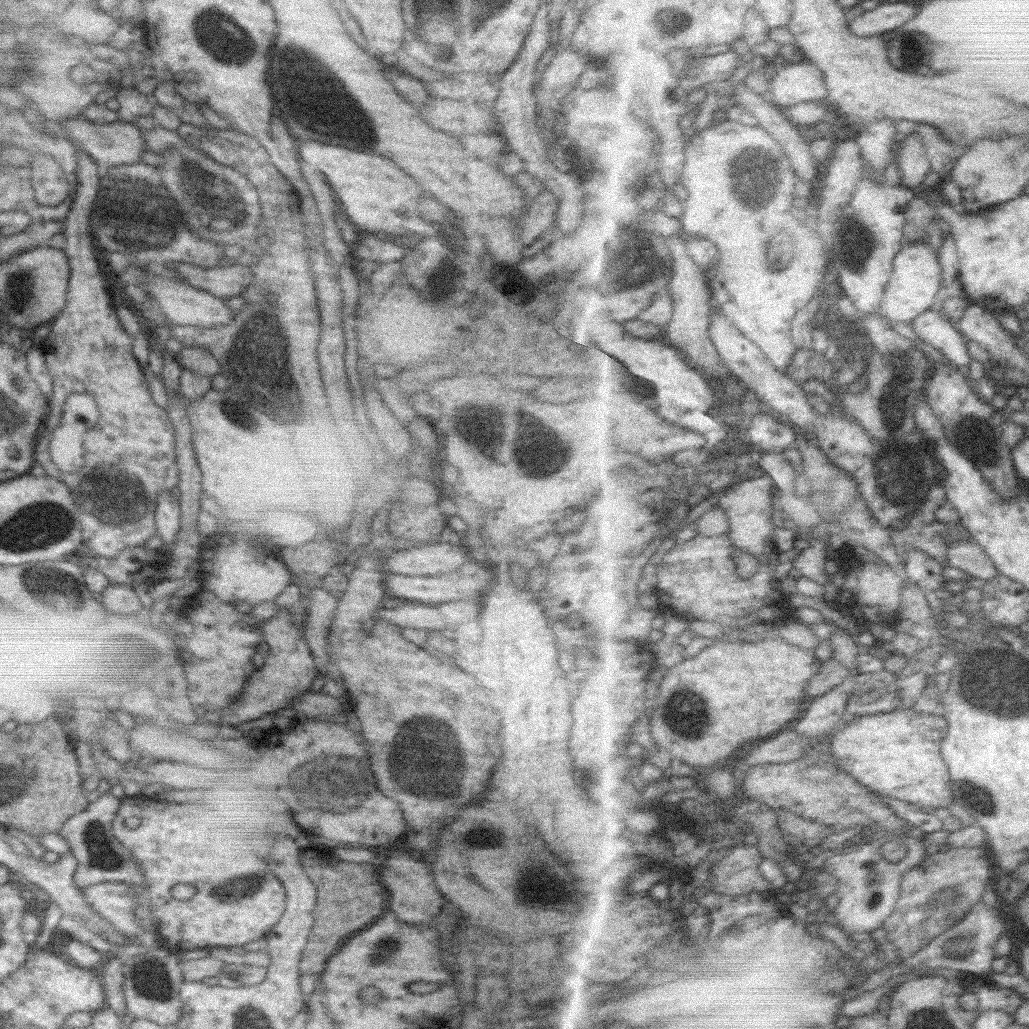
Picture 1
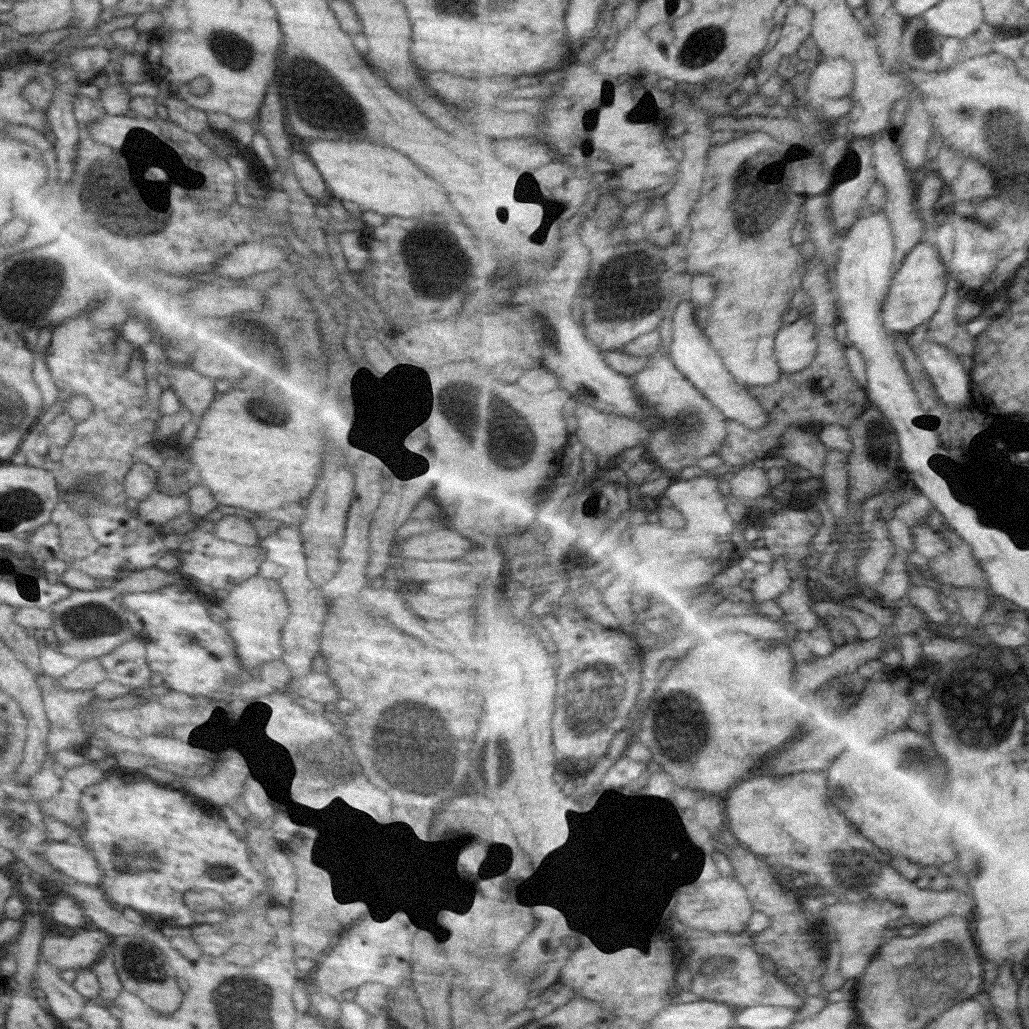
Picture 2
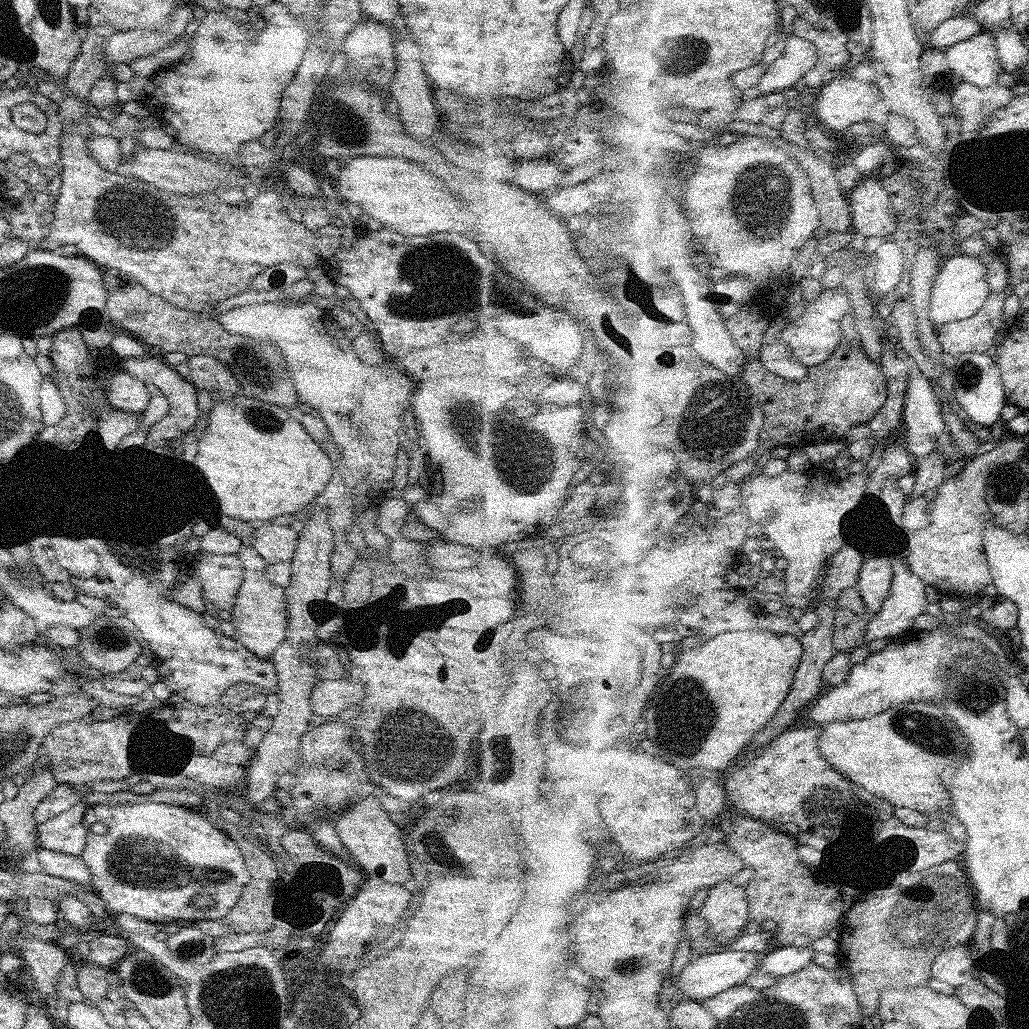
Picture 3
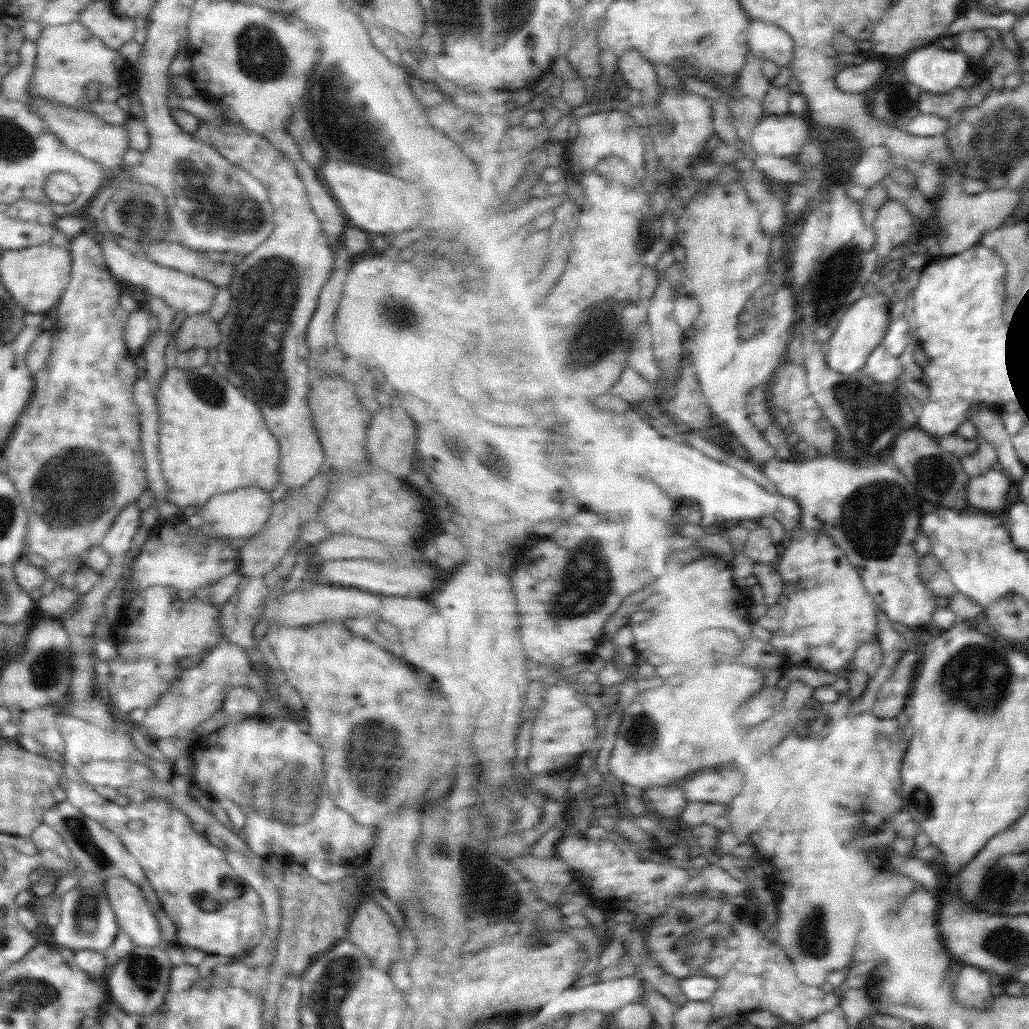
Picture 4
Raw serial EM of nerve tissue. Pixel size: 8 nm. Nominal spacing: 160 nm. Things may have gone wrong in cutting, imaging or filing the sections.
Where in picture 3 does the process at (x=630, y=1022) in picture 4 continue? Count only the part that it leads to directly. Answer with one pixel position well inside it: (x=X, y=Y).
(x=691, y=1019)

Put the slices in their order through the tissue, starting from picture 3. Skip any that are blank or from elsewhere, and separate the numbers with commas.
3, 2, 1, 4

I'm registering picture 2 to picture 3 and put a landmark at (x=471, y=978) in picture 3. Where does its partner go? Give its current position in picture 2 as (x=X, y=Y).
(x=482, y=997)

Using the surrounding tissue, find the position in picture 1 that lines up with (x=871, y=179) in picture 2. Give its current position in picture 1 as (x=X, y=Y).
(x=866, y=180)

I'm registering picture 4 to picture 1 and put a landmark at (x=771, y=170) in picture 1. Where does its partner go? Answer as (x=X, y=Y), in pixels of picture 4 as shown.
(x=756, y=228)

